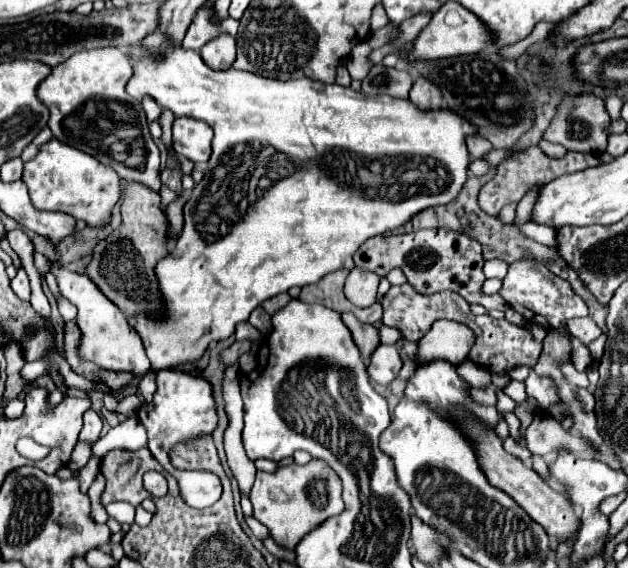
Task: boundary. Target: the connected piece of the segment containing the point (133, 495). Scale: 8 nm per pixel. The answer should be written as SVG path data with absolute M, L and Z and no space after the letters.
M147 448L137 452L111 450L103 456L101 466L107 476L107 486L101 494L101 506L107 506L115 500L141 504L145 498L149 498L149 492L143 488L143 475L147 470L163 470Z

